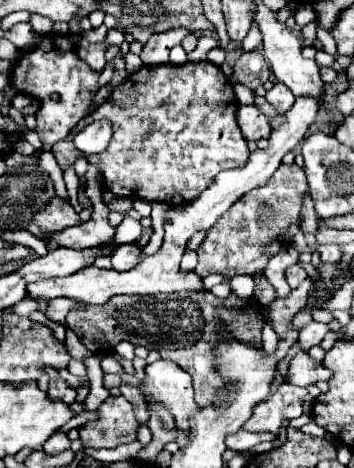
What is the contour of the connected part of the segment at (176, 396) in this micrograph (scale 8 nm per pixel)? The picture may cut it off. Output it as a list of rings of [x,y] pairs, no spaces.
[[[157,360],[145,368],[147,380],[141,384],[143,394],[151,394],[155,400],[163,402],[177,420],[181,430],[189,428],[189,416],[197,410],[193,400],[191,376],[169,360]]]

